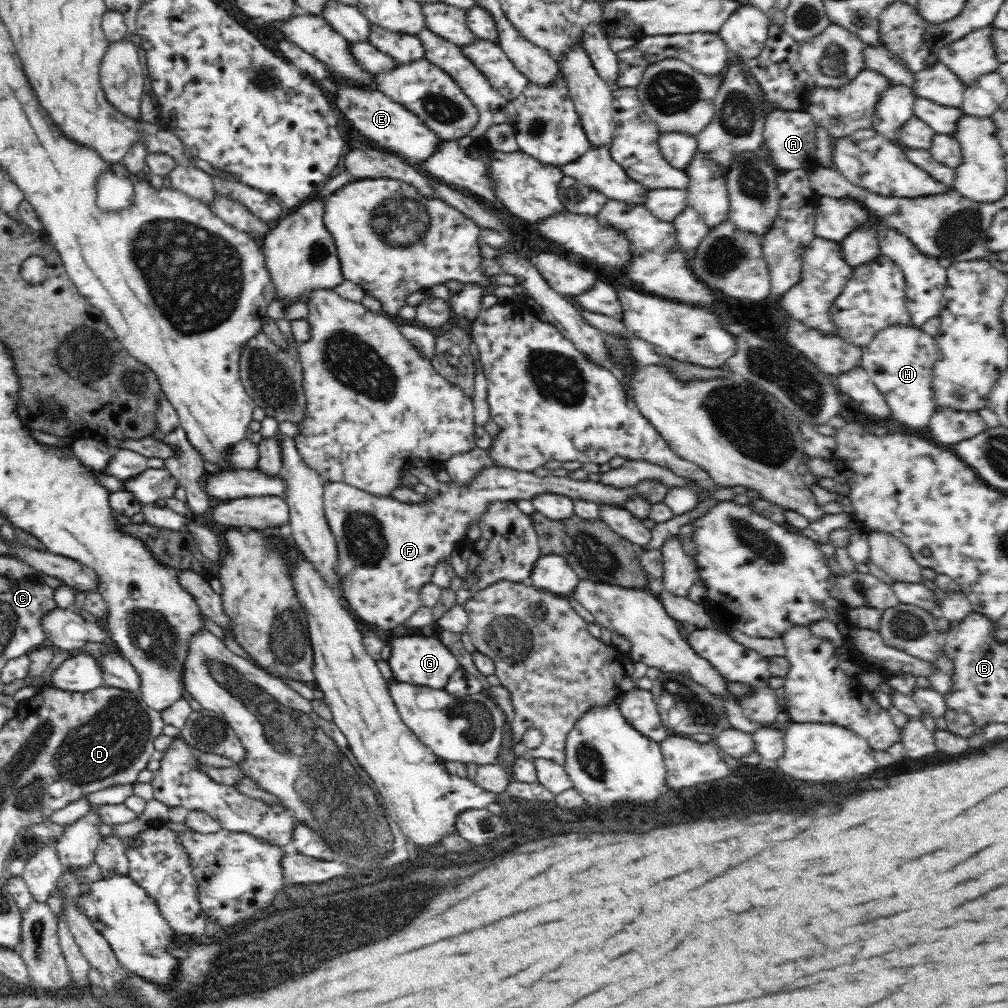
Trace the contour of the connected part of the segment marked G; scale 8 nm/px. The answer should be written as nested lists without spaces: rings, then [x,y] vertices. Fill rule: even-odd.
[[[417,632],[415,635],[389,637],[388,643],[391,645],[392,654],[387,662],[392,668],[396,683],[443,690],[450,676],[461,667],[452,650],[437,637]]]

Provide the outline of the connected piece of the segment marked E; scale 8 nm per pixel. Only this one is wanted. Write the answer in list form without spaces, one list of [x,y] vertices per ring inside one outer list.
[[[337,83],[338,108],[364,137],[378,142],[378,146],[404,156],[404,160],[428,162],[444,148],[445,140],[403,104],[393,101],[382,92],[360,92],[343,83]]]

